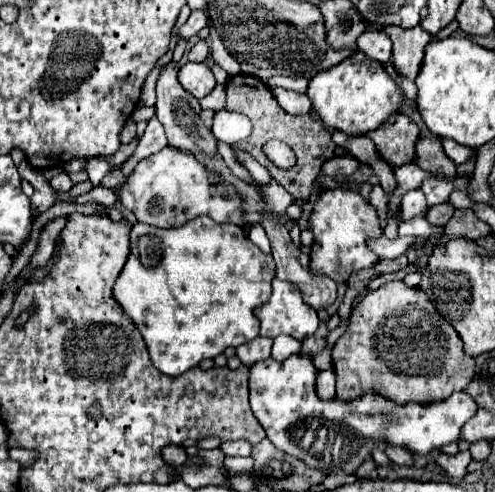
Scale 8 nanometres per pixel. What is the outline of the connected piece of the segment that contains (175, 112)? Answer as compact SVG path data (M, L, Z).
M168 63L168 67L162 71L160 79L158 79L158 87L156 87L156 95L158 95L158 103L156 103L156 117L158 121L164 125L166 129L166 137L168 137L168 145L188 151L188 153L202 153L208 157L218 155L218 141L212 135L212 131L202 123L200 119L200 103L196 97L190 97L184 87L178 83L176 79L178 73L178 65L176 63Z

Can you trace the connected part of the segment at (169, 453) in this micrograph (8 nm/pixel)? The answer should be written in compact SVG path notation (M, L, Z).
M168 445L168 447L164 447L162 449L162 457L164 457L164 461L168 465L174 465L174 467L180 467L182 463L188 461L188 455L186 455L184 447L180 447L180 445Z

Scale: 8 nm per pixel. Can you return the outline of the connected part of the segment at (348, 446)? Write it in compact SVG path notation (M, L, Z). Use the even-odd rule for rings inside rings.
M302 353L288 357L284 363L274 359L258 361L250 367L250 407L274 447L322 471L336 469L336 473L344 471L352 475L356 467L370 457L372 447L382 441L412 453L440 449L442 445L458 441L462 425L478 411L476 401L466 391L452 393L448 399L428 405L394 405L376 393L366 393L352 403L340 399L320 401L314 389L316 373L312 359ZM326 423L330 423L330 429Z

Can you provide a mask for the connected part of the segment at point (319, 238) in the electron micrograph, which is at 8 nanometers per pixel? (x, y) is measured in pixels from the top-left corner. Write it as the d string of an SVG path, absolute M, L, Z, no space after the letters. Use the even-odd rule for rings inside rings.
M324 189L312 209L308 219L308 229L314 235L314 243L310 245L310 267L316 275L326 275L336 283L346 283L352 273L360 269L376 265L378 257L366 245L368 239L382 237L380 217L376 207L366 201L358 191L352 189Z

